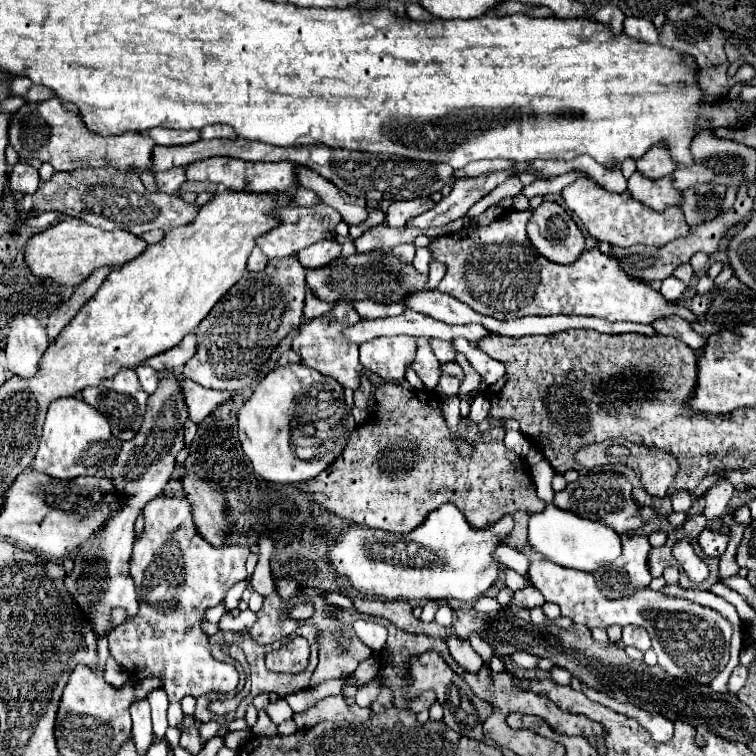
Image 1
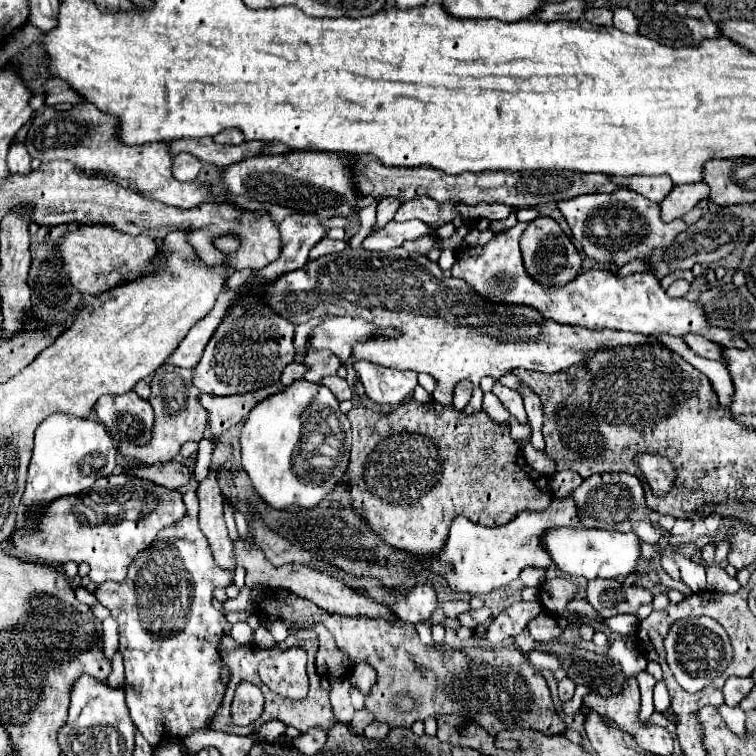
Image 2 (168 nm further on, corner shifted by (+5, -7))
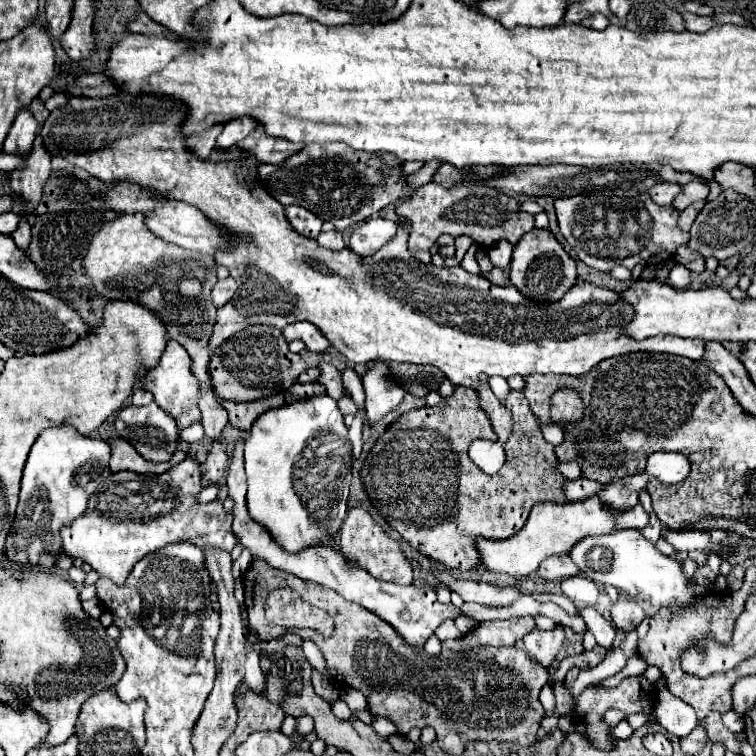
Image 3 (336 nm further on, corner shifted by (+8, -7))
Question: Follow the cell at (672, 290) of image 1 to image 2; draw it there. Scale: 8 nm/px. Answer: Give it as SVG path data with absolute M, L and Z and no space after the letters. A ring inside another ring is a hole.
M679 279L679 281L673 281L669 287L667 287L667 295L673 297L673 299L679 299L679 297L685 297L689 291L689 283Z

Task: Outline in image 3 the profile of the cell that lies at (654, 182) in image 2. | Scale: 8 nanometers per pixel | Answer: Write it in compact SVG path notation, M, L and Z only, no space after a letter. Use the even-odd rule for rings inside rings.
M658 181L648 193L650 193L650 197L652 197L654 203L658 203L658 205L670 205L674 201L674 197L680 193L680 185Z

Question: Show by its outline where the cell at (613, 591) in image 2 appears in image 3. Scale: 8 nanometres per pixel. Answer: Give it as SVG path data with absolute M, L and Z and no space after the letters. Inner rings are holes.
M622 595L612 607L612 623L616 625L616 629L620 629L624 633L634 631L642 623L644 617L646 615L644 615L642 605L626 595Z

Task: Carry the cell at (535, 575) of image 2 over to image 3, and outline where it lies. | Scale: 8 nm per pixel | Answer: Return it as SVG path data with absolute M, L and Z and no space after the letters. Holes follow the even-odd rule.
M556 555L556 557L550 557L548 561L544 561L538 569L538 573L548 579L548 581L554 581L554 579L566 579L566 577L574 577L580 573L580 569L576 567L576 563L572 563L572 559L568 555Z

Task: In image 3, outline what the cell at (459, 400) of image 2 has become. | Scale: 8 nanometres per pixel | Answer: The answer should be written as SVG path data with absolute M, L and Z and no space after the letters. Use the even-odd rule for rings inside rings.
M480 377L480 389L478 389L478 397L480 397L480 405L484 407L484 411L488 413L490 421L496 425L496 435L498 441L506 441L510 431L512 431L512 413L496 399L496 395L490 391L486 377Z

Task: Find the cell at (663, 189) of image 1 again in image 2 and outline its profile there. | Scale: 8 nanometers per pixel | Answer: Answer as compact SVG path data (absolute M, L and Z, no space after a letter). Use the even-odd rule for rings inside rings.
M683 183L675 185L671 189L671 195L659 203L663 221L669 223L673 219L683 217L687 211L691 211L701 199L705 199L709 193L709 187L705 183Z

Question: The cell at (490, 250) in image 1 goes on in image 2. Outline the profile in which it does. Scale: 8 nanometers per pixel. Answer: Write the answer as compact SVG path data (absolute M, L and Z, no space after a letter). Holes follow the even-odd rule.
M517 223L513 229L497 233L489 243L477 247L457 247L455 265L451 275L463 279L475 293L493 305L527 305L537 309L543 319L553 319L559 323L583 325L583 327L607 327L621 329L643 335L685 335L697 333L709 341L719 343L721 347L747 347L743 335L735 335L727 329L707 327L703 309L699 303L687 299L671 299L659 281L649 273L633 273L627 277L613 275L607 269L587 269L577 275L571 283L559 287L543 287L523 267L519 237L525 231L527 223Z

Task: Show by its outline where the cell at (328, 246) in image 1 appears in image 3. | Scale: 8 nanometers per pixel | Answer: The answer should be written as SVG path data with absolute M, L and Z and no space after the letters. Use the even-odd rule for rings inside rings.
M328 231L328 233L320 233L318 235L318 243L326 249L332 251L342 251L344 249L344 241L342 241L342 233L340 231Z

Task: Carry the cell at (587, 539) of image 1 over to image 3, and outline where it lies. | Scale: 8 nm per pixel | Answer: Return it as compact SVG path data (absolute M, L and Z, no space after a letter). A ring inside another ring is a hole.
M620 529L608 535L586 537L570 551L572 561L580 567L582 575L594 583L610 583L620 593L630 593L632 599L650 601L658 607L690 607L706 599L708 595L720 593L716 585L698 585L694 577L686 577L682 563L660 553L638 529Z

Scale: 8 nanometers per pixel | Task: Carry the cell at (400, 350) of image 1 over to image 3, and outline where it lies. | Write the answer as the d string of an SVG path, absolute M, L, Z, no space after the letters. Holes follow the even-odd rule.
M382 361L368 365L368 373L362 377L362 383L366 391L366 421L370 425L398 407L406 395L406 391L390 379L388 367Z

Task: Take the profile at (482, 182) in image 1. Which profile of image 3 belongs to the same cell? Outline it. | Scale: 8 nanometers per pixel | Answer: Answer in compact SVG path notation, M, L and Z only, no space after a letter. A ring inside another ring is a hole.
M372 217L360 223L352 237L350 237L350 249L360 255L360 257L370 257L374 255L392 235L396 233L396 223L382 219L382 217Z

